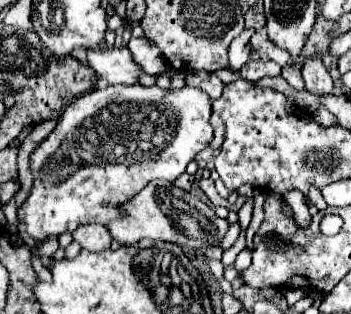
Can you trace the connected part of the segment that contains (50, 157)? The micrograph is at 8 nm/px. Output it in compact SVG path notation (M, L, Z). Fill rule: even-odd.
M107 86L75 98L65 112L57 128L35 148L31 154L33 188L27 200L17 210L17 220L25 224L25 232L43 244L51 236L73 232L81 224L107 224L117 218L125 218L123 206L143 190L151 180L175 182L187 168L187 164L201 152L213 138L209 124L211 102L203 90L181 88L161 90L159 86Z

